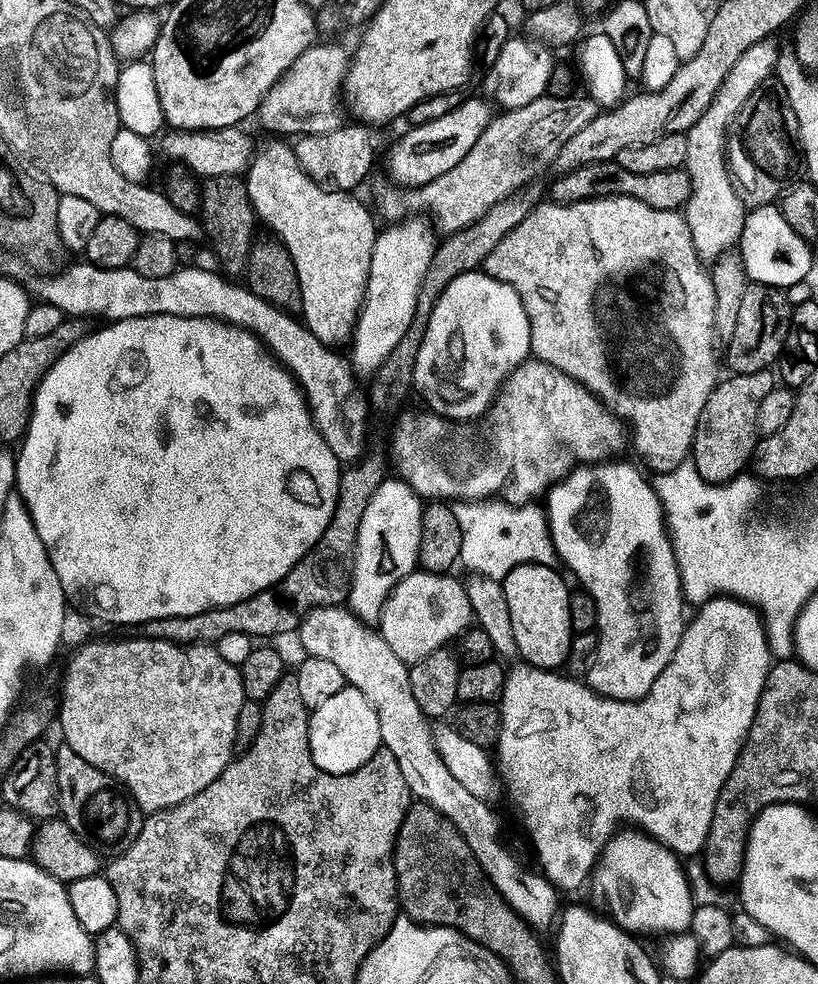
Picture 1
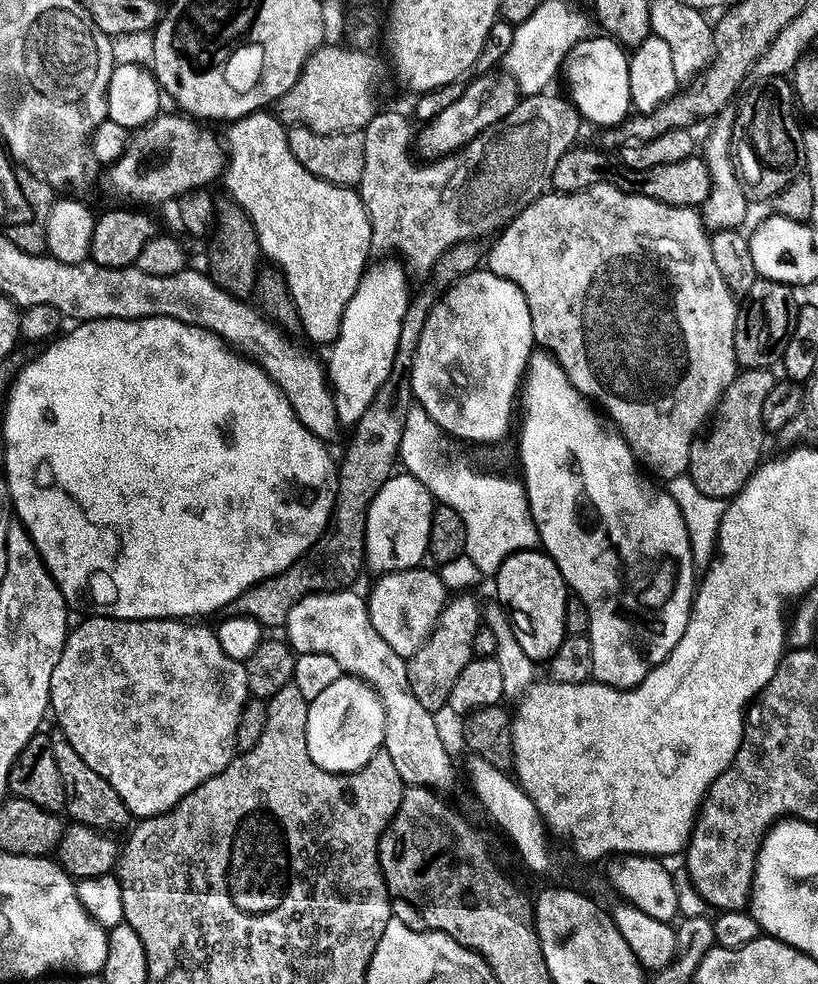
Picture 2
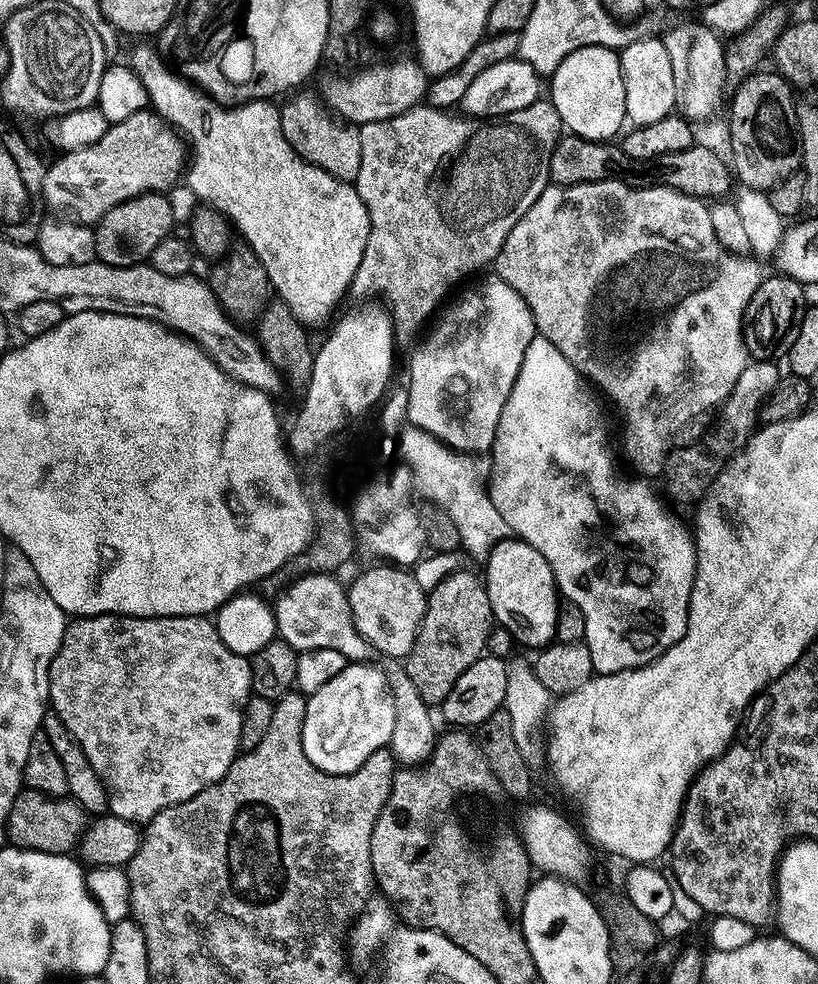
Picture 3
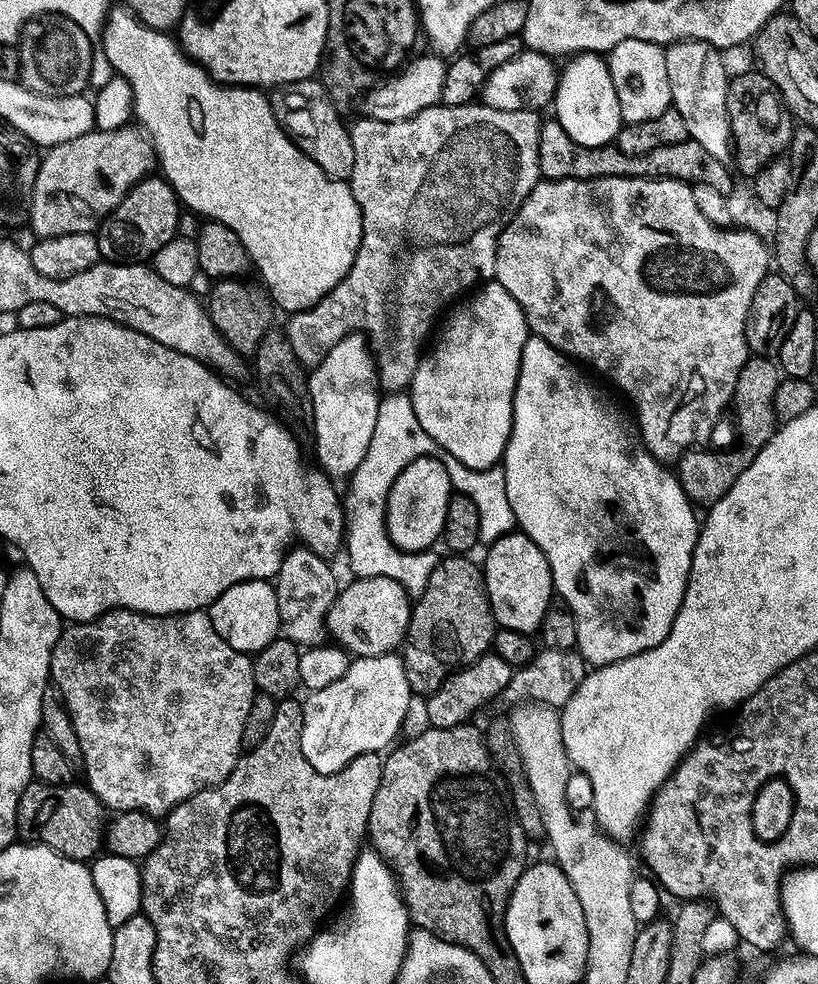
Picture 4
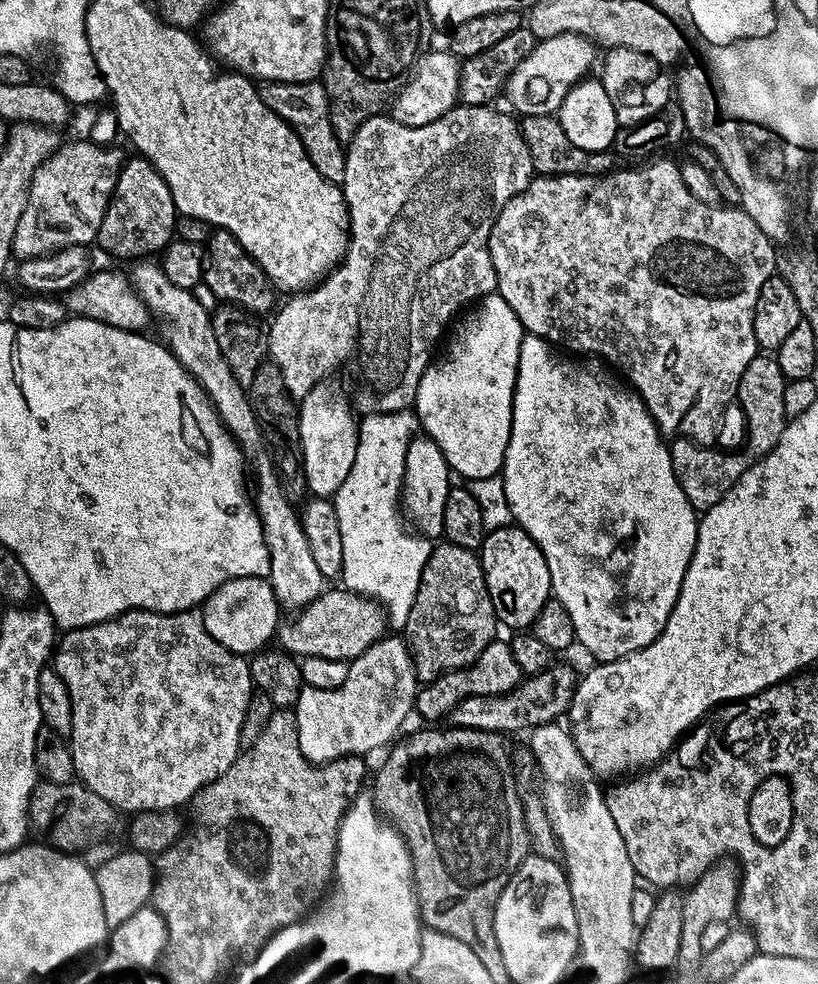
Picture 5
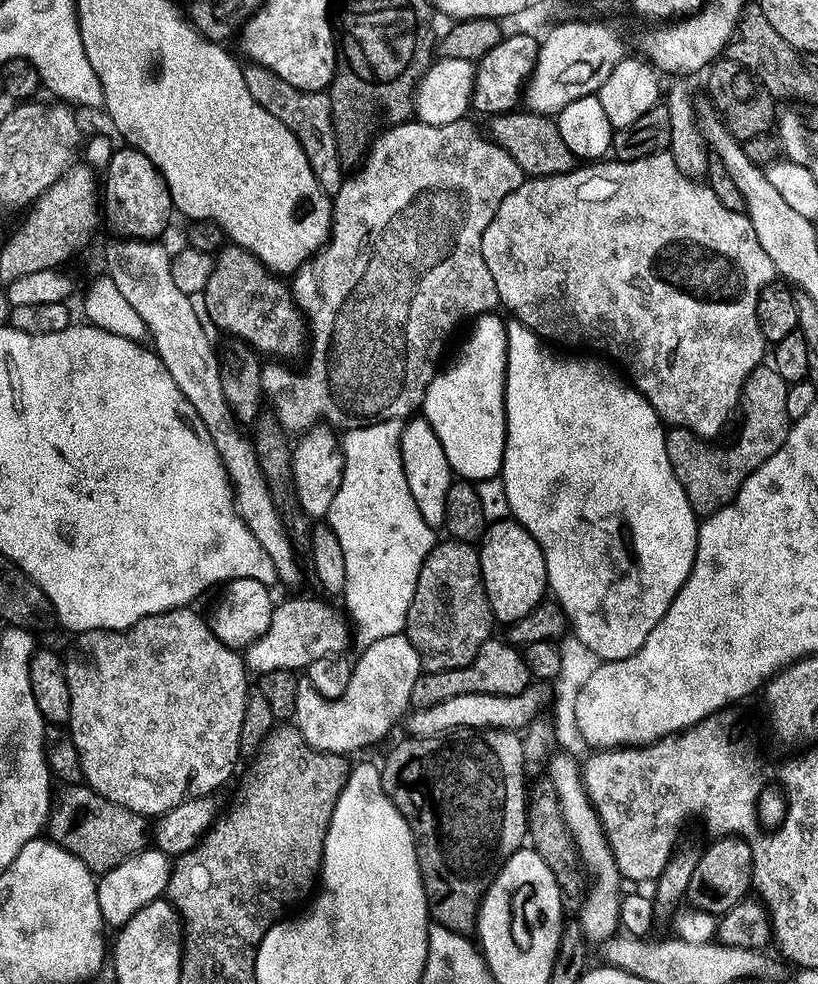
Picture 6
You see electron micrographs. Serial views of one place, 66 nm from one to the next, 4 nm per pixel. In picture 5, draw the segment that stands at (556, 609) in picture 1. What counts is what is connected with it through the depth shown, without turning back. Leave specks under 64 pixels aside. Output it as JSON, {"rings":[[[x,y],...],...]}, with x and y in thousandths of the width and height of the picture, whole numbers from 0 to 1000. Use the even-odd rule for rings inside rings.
{"rings":[[[633,535],[604,538],[592,546],[592,550],[586,550],[584,564],[608,631],[625,640],[649,639],[663,616],[675,606],[675,588],[663,559],[653,547]]]}

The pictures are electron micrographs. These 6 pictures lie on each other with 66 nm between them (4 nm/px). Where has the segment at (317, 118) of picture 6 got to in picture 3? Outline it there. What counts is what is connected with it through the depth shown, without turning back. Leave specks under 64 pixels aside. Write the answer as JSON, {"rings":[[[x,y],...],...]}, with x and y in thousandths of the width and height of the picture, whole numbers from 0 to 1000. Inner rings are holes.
{"rings":[[[367,98],[363,102],[352,102],[348,106],[344,105],[341,107],[345,136],[350,136],[350,144],[355,144],[357,151],[374,165],[399,173],[399,177],[403,177],[414,183],[434,184],[438,169],[443,169],[443,148],[440,147],[439,133],[430,126],[407,117],[386,98],[385,100],[381,98]]]}

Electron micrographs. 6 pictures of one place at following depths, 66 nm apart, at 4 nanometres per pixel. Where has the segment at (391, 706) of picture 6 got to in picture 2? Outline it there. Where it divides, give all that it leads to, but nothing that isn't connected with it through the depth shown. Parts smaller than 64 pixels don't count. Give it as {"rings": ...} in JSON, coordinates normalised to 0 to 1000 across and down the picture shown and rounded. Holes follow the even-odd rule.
{"rings":[[[417,685],[395,705],[377,713],[374,758],[383,774],[400,785],[436,785],[468,757],[468,715],[462,704],[435,687]]]}

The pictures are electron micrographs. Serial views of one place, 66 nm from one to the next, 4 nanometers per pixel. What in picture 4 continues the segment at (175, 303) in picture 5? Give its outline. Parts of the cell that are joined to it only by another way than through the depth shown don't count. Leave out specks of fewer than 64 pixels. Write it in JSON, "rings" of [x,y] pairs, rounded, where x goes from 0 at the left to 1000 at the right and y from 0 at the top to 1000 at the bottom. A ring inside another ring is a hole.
{"rings":[[[374,555],[356,556],[348,562],[335,586],[334,598],[340,608],[340,624],[344,647],[359,651],[366,658],[385,658],[395,653],[399,646],[400,624],[411,609],[416,593],[395,566]]]}

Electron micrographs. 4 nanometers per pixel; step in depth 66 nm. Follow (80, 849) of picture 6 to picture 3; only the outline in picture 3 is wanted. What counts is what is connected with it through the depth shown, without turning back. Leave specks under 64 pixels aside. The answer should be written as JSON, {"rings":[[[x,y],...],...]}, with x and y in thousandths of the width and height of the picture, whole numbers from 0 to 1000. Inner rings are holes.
{"rings":[[[29,803],[15,817],[10,828],[7,853],[16,862],[76,870],[87,867],[97,859],[109,837],[110,833],[101,819],[92,813]]]}

